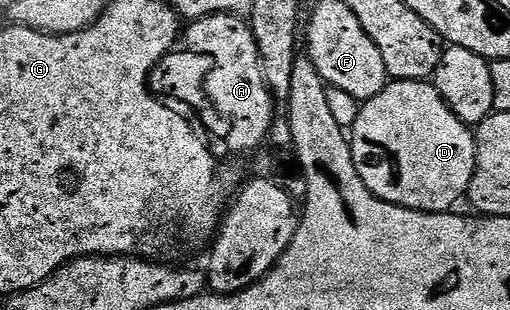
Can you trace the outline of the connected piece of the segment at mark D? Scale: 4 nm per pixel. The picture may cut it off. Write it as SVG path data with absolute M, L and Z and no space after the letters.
M397 79L389 82L388 86L378 93L378 97L365 99L360 104L358 121L350 128L350 142L352 145L352 156L354 165L358 169L358 177L366 181L366 189L374 193L382 201L390 201L399 207L414 209L415 211L430 211L433 213L448 213L453 210L452 207L459 199L463 200L468 193L468 186L476 172L476 137L473 128L469 124L462 122L455 113L446 105L446 101L438 93L435 82L425 81L422 79Z

